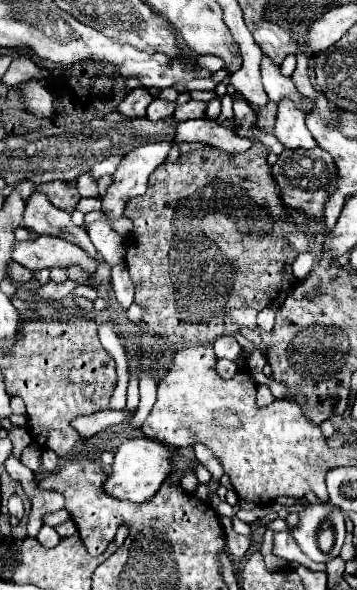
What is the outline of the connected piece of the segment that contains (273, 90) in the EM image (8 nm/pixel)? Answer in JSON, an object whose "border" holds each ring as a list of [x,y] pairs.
{"border":[[[264,57],[264,61],[262,61],[262,81],[264,81],[264,89],[268,93],[268,99],[272,103],[280,103],[282,99],[290,99],[306,115],[314,109],[314,101],[308,97],[302,97],[298,93],[298,89],[294,87],[292,79],[284,77],[280,73],[280,69],[274,63],[270,63],[268,57]]]}

